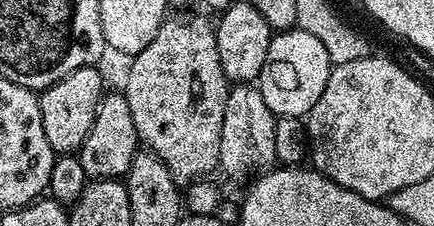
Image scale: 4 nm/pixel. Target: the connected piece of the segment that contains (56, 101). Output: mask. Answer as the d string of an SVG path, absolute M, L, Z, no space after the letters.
M97 65L76 68L76 72L64 76L59 82L38 94L40 120L44 120L44 136L48 136L48 144L54 150L55 155L73 155L84 144L88 132L92 132L92 122L96 120L98 105L104 93L102 74L98 69Z

